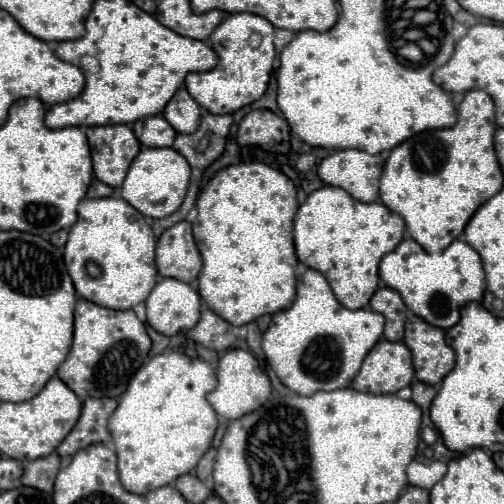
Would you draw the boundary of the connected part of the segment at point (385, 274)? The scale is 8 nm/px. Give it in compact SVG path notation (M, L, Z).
M402 240L390 254L386 254L382 258L378 274L386 282L388 288L396 290L402 296L404 304L416 316L420 316L430 326L436 326L436 328L442 328L442 330L452 328L460 320L460 308L464 304L468 304L468 302L480 302L486 290L485 273L484 268L482 268L481 258L476 254L476 250L472 250L472 246L468 246L464 240L454 240L440 254L428 254L428 252L424 252L424 248L418 242Z

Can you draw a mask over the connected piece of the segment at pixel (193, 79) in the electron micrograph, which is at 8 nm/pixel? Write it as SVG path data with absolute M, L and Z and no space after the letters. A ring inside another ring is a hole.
M228 14L212 32L210 46L218 54L218 66L208 72L192 72L186 76L186 90L210 114L232 114L256 102L268 86L272 62L276 58L275 27L256 14Z

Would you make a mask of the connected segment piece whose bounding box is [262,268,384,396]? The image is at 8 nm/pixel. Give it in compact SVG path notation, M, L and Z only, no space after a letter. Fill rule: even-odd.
M306 270L298 278L298 296L294 304L272 316L262 336L262 350L284 386L300 396L312 396L316 390L348 388L360 370L368 350L378 342L384 330L384 316L368 308L338 308L326 278L316 270Z

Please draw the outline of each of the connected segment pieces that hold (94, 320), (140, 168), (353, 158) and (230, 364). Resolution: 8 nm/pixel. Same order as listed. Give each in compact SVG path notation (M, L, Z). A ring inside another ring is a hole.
M78 298L74 310L74 344L58 368L58 376L80 398L118 398L148 358L150 344L146 326L136 318L134 310L110 310Z
M142 148L126 174L122 184L122 198L144 216L164 218L180 208L188 190L188 182L190 166L182 154L172 148Z
M336 150L320 162L318 176L330 186L346 190L358 202L376 202L382 166L382 154L372 156L364 150Z
M236 348L236 350L224 352L220 356L216 376L218 376L218 386L208 394L208 402L216 410L216 414L226 420L236 420L240 418L240 414L248 414L248 410L260 408L270 398L270 392L272 392L270 380L264 368L260 366L260 362L246 350Z

